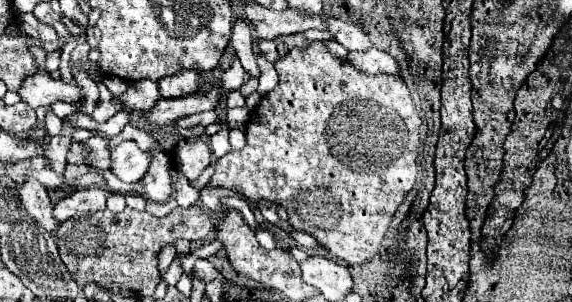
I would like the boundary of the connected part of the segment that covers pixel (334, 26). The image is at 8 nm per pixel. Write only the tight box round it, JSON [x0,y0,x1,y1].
[328,20,372,50]

